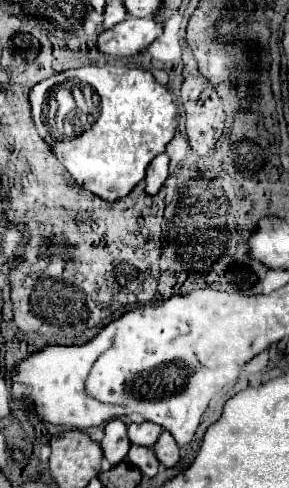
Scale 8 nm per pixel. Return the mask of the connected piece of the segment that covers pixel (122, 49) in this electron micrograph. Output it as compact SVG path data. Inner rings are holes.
M128 17L100 33L96 41L96 49L100 53L116 55L116 57L132 57L142 53L158 35L162 33L162 25L154 19L134 19Z

